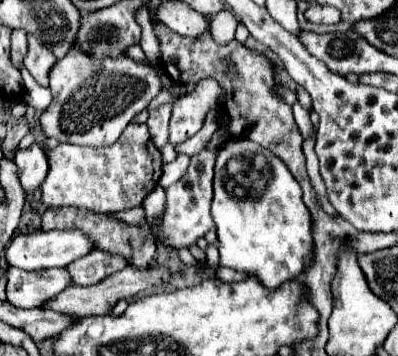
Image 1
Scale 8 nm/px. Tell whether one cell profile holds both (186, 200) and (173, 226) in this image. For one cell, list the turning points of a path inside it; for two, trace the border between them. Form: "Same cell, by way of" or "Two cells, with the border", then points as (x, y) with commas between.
Same cell, by way of (184, 215)

